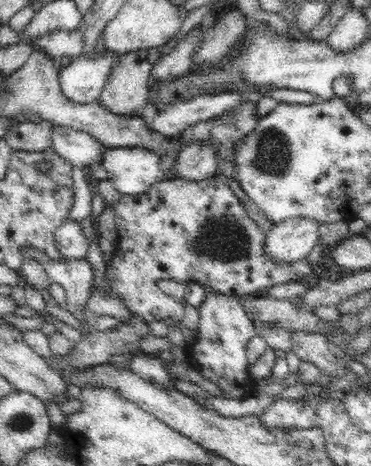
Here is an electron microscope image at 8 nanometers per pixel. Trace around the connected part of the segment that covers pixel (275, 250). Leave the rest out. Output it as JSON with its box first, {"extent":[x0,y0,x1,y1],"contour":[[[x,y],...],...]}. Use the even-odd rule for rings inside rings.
{"extent":[265,217,319,262],"contour":[[[290,217],[266,231],[265,254],[275,262],[294,262],[306,258],[317,243],[319,222],[313,218]]]}

